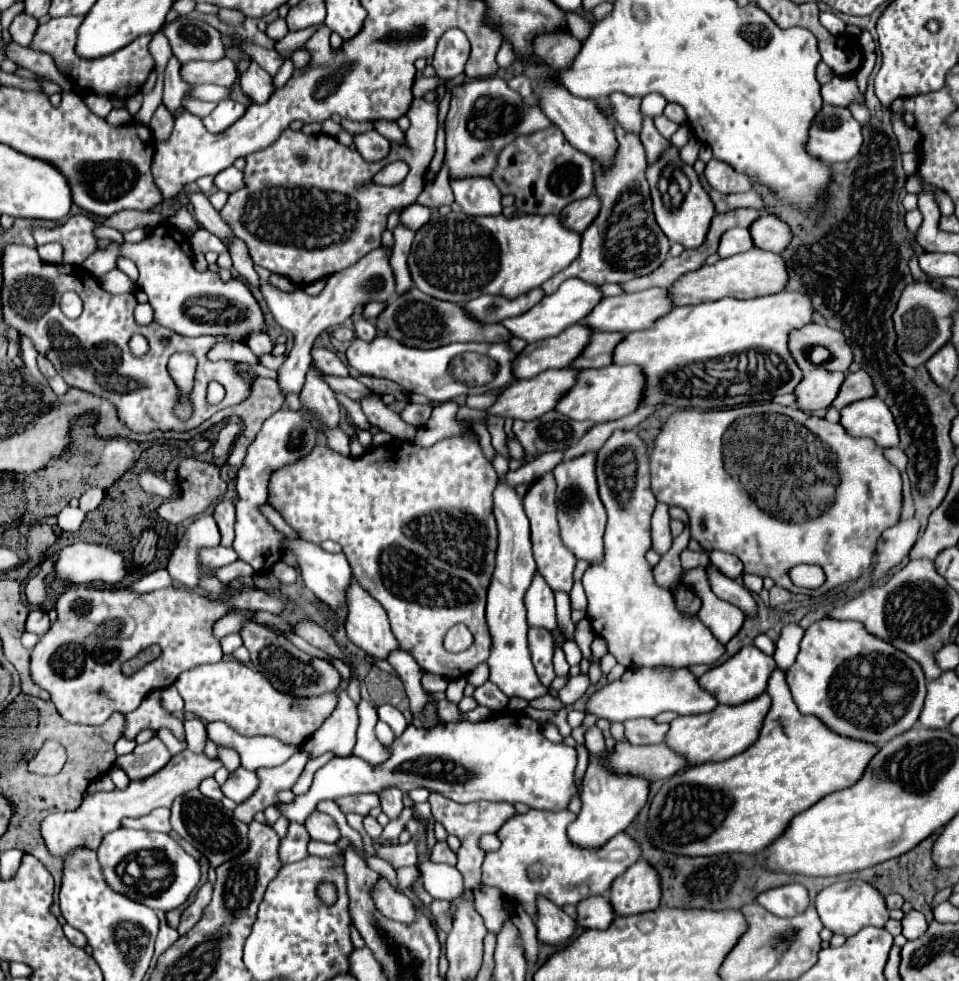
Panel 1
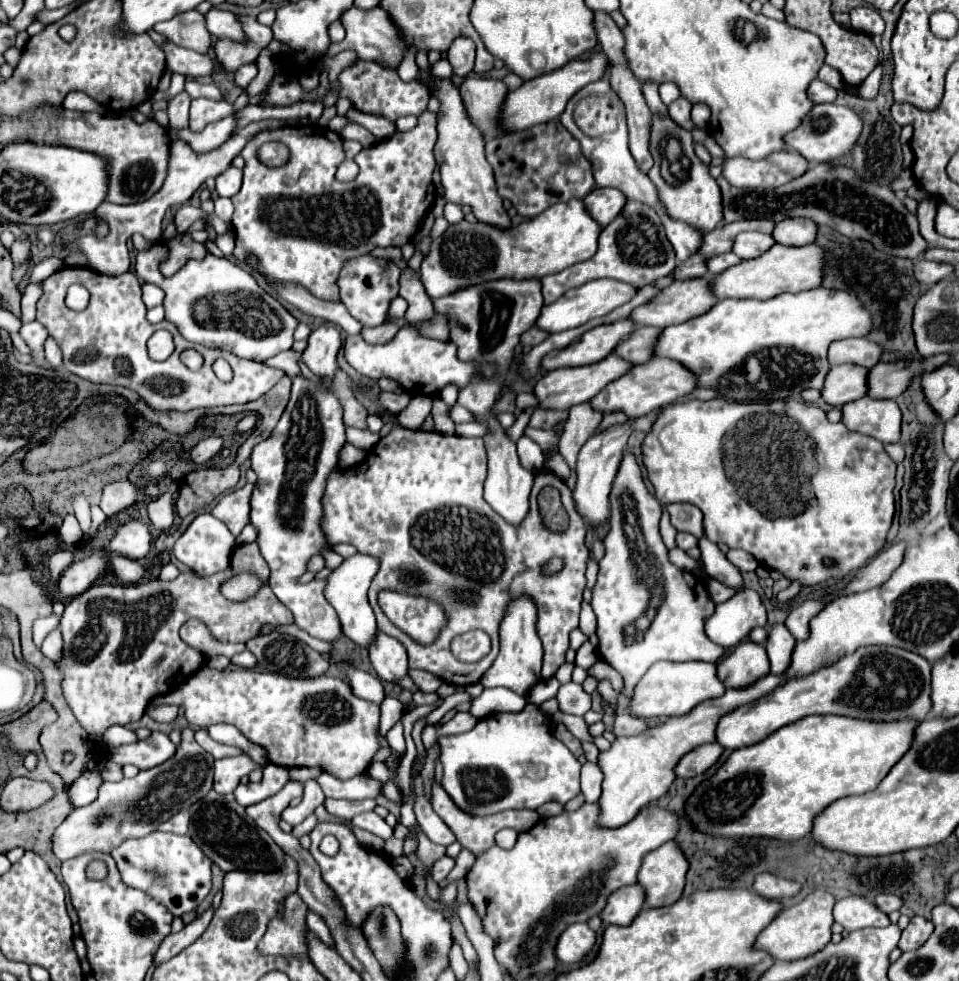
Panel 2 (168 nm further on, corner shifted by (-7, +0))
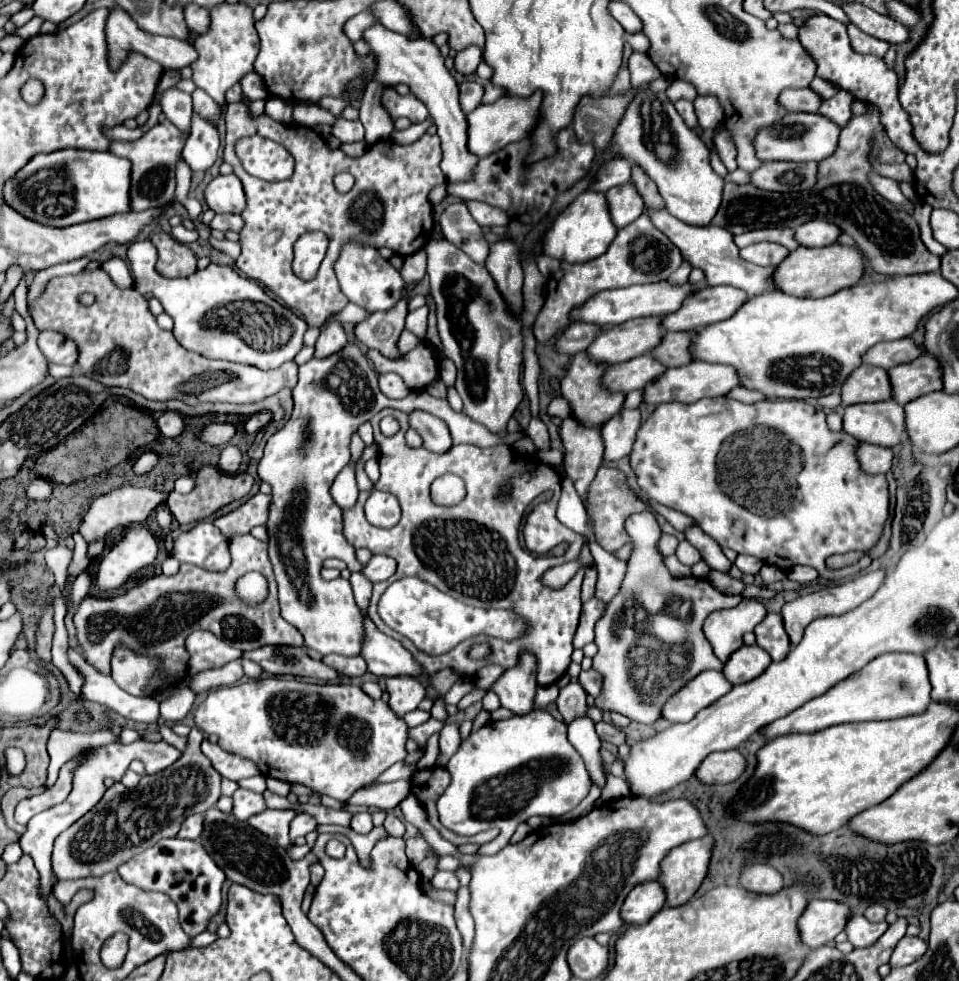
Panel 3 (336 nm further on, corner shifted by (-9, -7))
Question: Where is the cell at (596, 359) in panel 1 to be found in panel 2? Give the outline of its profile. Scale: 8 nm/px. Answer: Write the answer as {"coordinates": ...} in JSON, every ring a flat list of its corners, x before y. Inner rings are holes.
{"coordinates":[[635,326,633,332,629,334,629,338,625,338,625,342,621,342,621,346,617,346,617,350,613,350,613,354,617,354,619,358,625,358,627,362,643,364,649,358,653,358,651,346,659,332,661,330,649,328,649,326,645,326,645,328]]}

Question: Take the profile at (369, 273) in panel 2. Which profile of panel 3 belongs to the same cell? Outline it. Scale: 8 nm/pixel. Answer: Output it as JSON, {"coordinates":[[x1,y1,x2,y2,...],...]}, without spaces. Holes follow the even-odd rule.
{"coordinates":[[359,241,343,243,339,259,335,261,335,273,337,273,339,287,345,293,345,297,351,303,357,303,357,305,365,307,369,313,387,311,387,309,395,307,397,301,401,299,403,279,401,279,399,271,393,269,391,263,387,259,383,259,379,255,379,249,373,247,373,245,359,243]]}

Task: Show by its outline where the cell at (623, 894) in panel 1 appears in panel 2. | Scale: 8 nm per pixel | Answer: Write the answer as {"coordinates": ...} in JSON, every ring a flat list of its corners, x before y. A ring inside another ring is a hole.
{"coordinates":[[665,842,649,852,637,876,637,882,645,890,645,908,675,904,681,898,687,868,683,852,673,842]]}

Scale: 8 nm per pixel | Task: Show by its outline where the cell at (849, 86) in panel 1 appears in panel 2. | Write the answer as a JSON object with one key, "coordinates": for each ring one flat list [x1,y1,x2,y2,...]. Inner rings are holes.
{"coordinates":[[815,80,811,86,809,86,809,98,815,102,815,104,823,104,823,102,835,102,837,100,837,88,821,82,821,80]]}

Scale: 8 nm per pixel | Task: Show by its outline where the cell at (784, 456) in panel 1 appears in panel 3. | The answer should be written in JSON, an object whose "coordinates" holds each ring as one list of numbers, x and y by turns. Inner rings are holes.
{"coordinates":[[719,397,719,399,699,399,695,403,663,403,657,405,657,409,649,415,649,419,639,427,639,433,635,437,633,443,633,451,631,451,631,469,637,475,637,483,641,487,641,491,655,503,661,503,665,507,671,507,675,511,681,511,685,515,689,515,707,535,711,535,721,547,729,547,737,553,745,553,745,555,753,555,769,565,777,565,779,569,789,569,793,565,809,565,815,567,819,571,821,577,837,581,849,575,855,575,859,571,863,571,869,563,871,557,867,555,867,549,871,549,877,539,881,537,883,531,883,523,889,515,889,489,887,489,887,479,885,475,865,475,859,469,859,461,855,457,855,447,857,447,857,439,847,435,845,431,833,433,827,423,825,423,825,413,823,409,817,409,815,405,809,405,805,401,797,401,797,399,767,399,755,405,745,405,741,401,729,399,729,397],[849,551,861,551,863,557,843,569,829,569,825,565,825,559,837,553,849,553]]}

